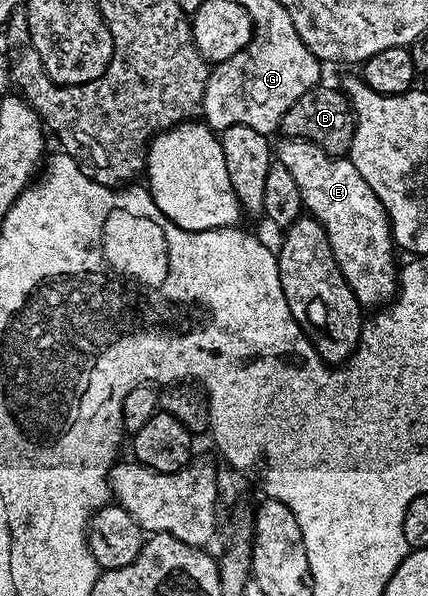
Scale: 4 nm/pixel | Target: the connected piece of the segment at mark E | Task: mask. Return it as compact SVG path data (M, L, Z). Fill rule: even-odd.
M287 138L277 146L277 161L285 164L293 175L304 211L325 228L337 268L341 268L341 276L345 276L349 288L353 288L360 306L382 308L388 305L397 289L397 247L385 208L373 188L365 184L365 176L357 172L350 157L334 158L317 148L317 144L299 138Z

